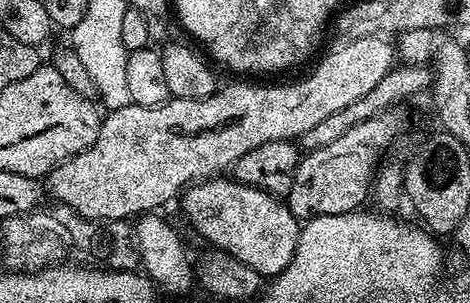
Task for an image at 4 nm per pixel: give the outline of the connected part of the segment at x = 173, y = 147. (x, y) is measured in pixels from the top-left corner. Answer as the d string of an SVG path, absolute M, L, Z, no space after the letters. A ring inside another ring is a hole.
M381 35L350 39L344 46L342 51L333 51L325 56L322 54L316 60L317 68L306 79L297 79L294 83L260 87L257 81L237 81L241 83L233 83L225 88L222 86L216 94L206 99L171 97L163 105L144 107L130 103L118 111L109 111L102 118L93 146L54 167L44 176L44 186L47 191L49 186L58 204L69 206L87 219L128 220L129 215L140 217L156 212L161 209L157 207L171 202L173 198L174 202L190 184L228 172L239 157L243 157L243 153L251 153L251 149L267 141L300 140L307 129L319 125L319 121L331 117L331 113L339 113L339 109L347 109L347 105L371 93L371 89L375 89L375 85L379 85L379 81L383 81L383 77L387 77L395 65L394 44Z

